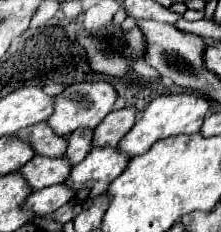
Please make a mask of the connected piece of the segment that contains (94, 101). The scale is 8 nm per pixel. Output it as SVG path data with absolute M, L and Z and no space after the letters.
M81 82L55 96L55 112L47 124L59 134L69 136L75 128L97 128L115 110L117 92L109 82Z

